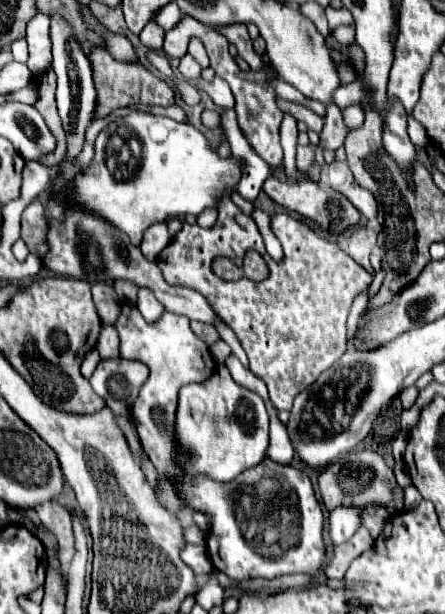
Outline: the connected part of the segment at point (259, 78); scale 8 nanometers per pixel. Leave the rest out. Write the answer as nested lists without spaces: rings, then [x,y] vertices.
[[[184,17],[172,31],[166,33],[166,39],[164,39],[164,53],[168,57],[184,57],[186,49],[188,49],[188,43],[190,39],[196,37],[204,43],[206,51],[208,51],[208,57],[210,57],[210,67],[216,71],[218,77],[222,77],[230,89],[232,89],[232,95],[236,99],[236,105],[234,105],[234,111],[236,111],[236,117],[238,117],[238,125],[240,125],[240,131],[242,135],[248,139],[250,147],[272,167],[276,165],[282,165],[282,147],[280,147],[280,135],[278,135],[278,129],[280,129],[280,123],[282,123],[282,117],[284,117],[284,111],[278,107],[276,99],[276,91],[272,87],[272,79],[276,77],[272,65],[270,65],[270,59],[268,55],[264,53],[262,55],[262,63],[264,67],[260,71],[252,71],[252,75],[246,75],[244,71],[240,71],[240,67],[236,65],[236,61],[232,59],[232,55],[228,53],[228,41],[224,41],[224,37],[220,37],[220,33],[216,33],[212,27],[192,19],[192,17]]]

